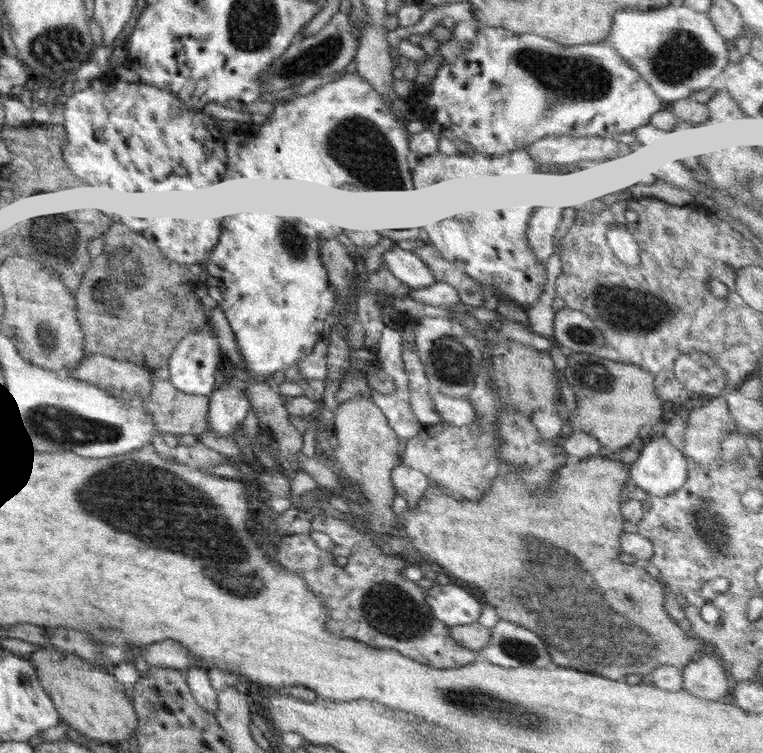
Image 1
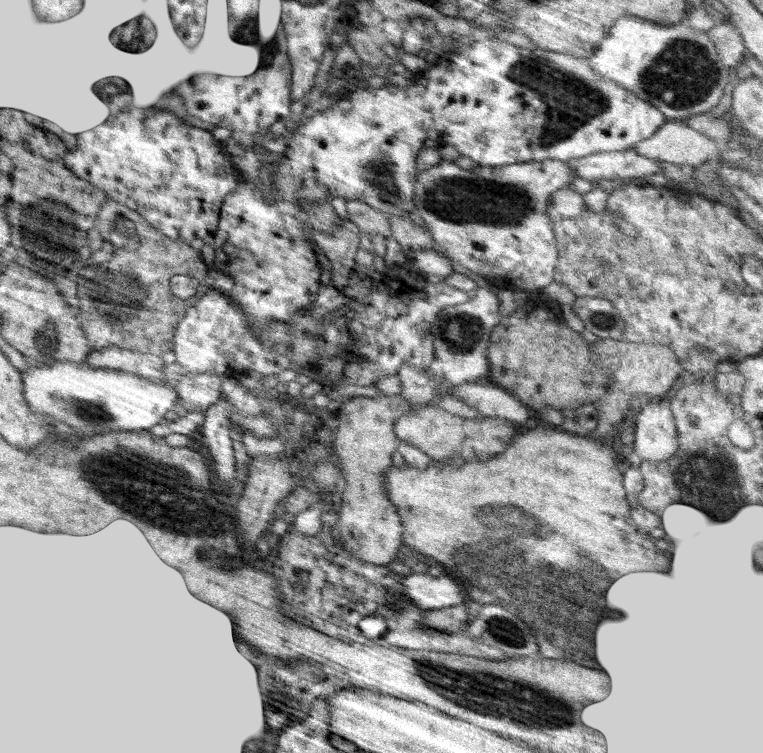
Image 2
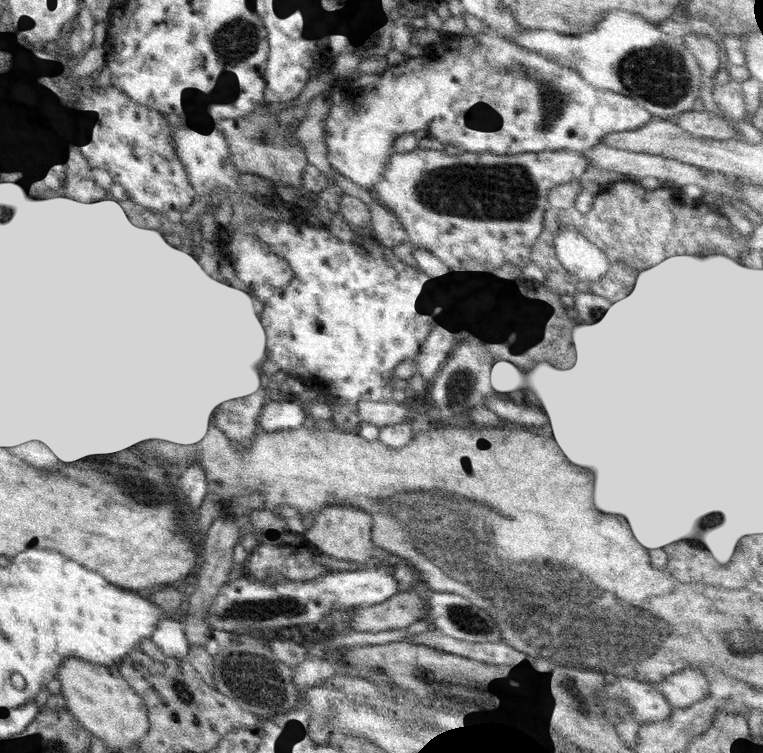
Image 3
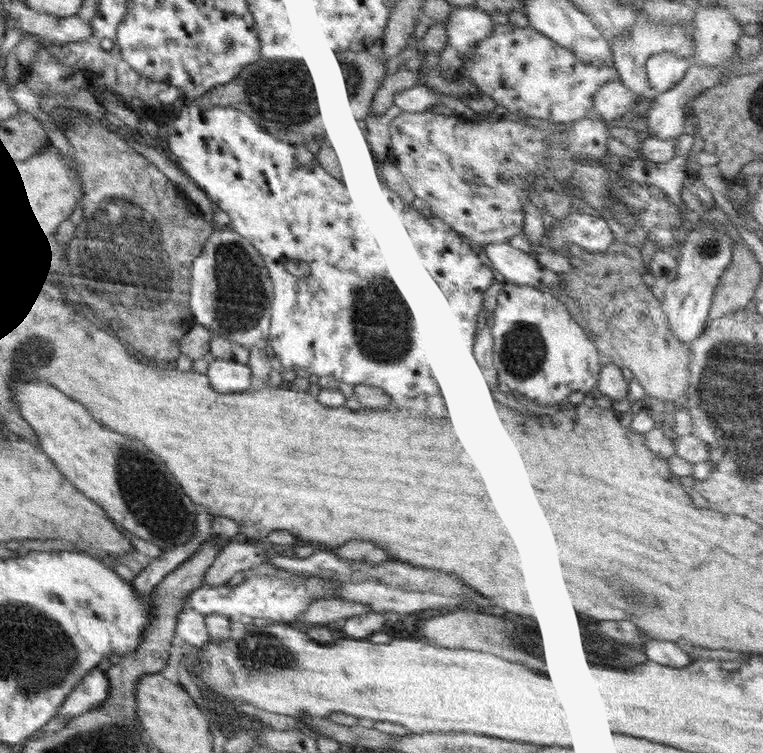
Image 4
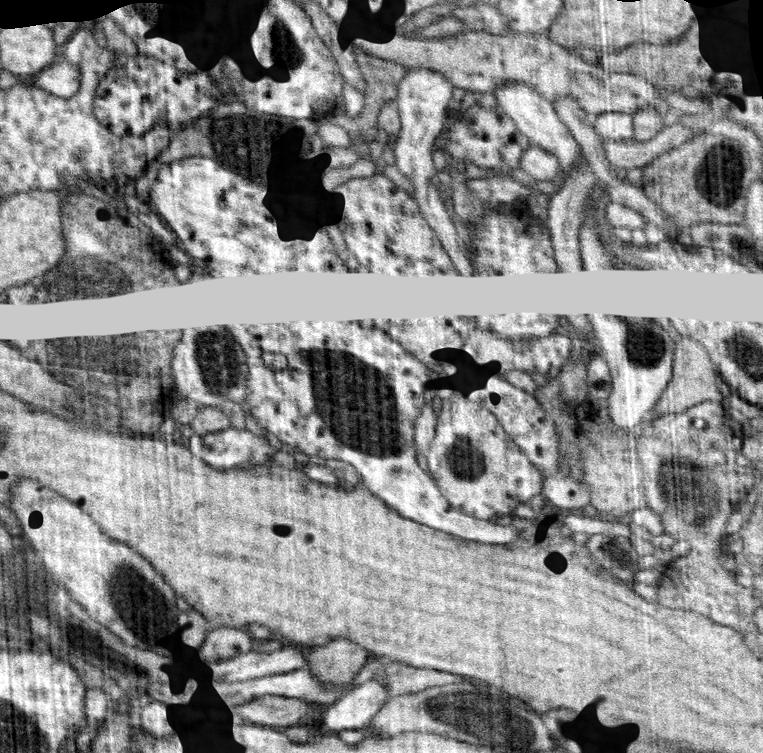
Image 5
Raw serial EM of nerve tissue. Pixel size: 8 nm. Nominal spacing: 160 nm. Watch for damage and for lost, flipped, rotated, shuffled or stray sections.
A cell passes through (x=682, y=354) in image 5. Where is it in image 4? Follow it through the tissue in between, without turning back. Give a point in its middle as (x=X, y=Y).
(x=743, y=277)

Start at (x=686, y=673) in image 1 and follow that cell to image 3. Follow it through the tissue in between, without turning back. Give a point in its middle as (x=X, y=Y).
(x=689, y=685)

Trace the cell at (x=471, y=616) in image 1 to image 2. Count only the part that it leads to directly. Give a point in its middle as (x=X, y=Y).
(x=427, y=592)

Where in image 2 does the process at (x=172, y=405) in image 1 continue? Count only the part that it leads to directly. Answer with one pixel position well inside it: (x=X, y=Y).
(x=196, y=392)

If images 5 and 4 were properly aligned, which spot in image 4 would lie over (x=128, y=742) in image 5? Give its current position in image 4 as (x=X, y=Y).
(x=161, y=645)

